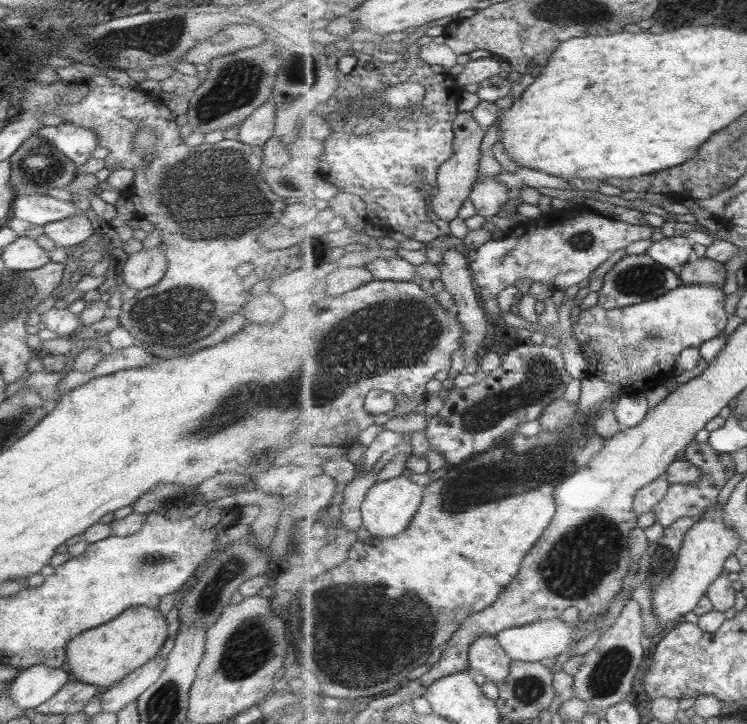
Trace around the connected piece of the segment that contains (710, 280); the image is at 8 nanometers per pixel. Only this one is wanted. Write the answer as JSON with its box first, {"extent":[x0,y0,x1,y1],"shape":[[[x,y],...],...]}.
{"extent":[680,257,728,290],"shape":[[[708,257],[694,258],[683,266],[680,275],[685,285],[716,286],[720,290],[724,290],[726,280],[728,280],[726,265]]]}

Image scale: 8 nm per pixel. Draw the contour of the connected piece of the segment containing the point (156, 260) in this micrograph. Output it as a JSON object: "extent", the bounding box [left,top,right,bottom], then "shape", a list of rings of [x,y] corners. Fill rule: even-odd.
{"extent":[122,245,167,291],"shape":[[[160,245],[141,249],[129,255],[122,270],[124,283],[136,291],[150,288],[164,278],[167,266],[166,253]]]}

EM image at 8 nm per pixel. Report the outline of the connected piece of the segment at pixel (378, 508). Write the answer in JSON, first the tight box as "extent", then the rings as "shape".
{"extent":[363,476,427,538],"shape":[[[399,476],[376,483],[363,504],[365,528],[376,537],[386,538],[402,535],[416,518],[427,492],[426,486],[416,484],[408,476]]]}

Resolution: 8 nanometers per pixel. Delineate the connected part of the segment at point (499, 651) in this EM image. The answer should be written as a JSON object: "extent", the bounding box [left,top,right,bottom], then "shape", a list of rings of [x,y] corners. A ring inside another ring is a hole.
{"extent":[469,636,513,684],"shape":[[[482,636],[475,642],[469,660],[472,670],[486,676],[487,681],[502,684],[511,676],[513,660],[495,636]]]}

